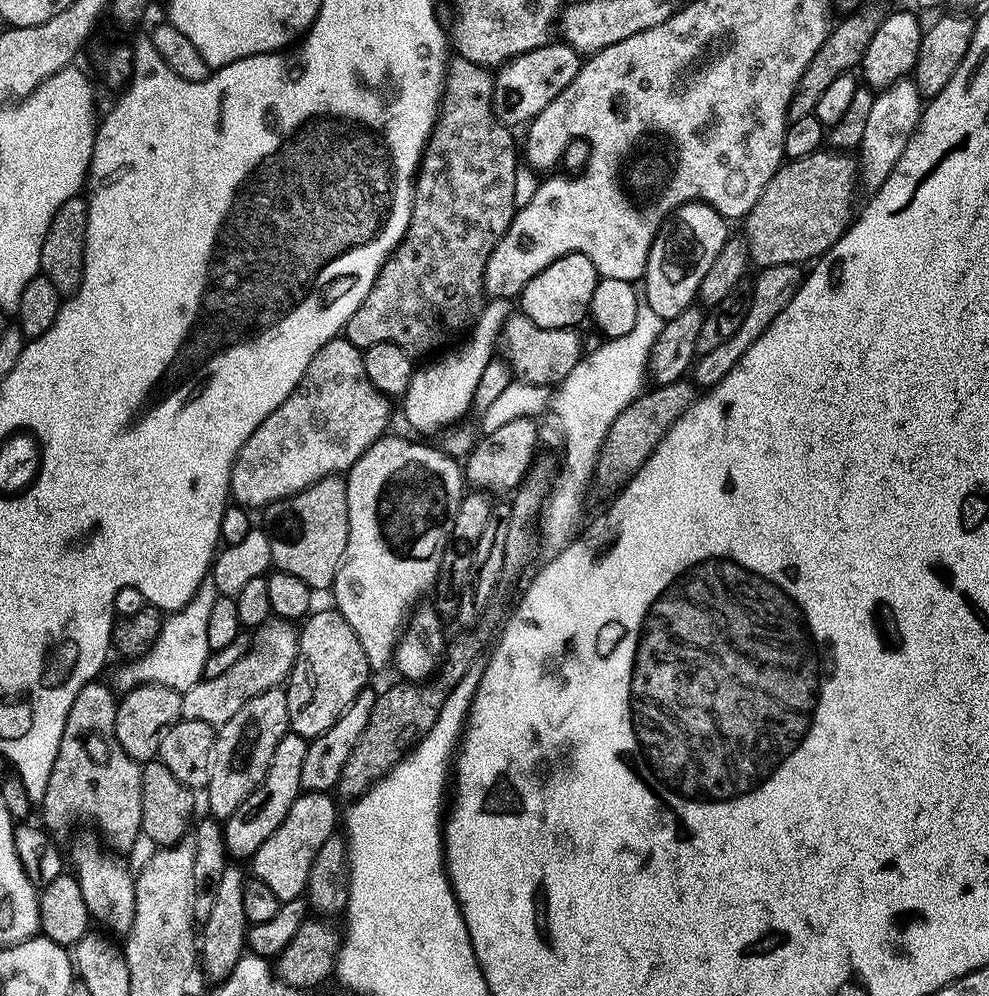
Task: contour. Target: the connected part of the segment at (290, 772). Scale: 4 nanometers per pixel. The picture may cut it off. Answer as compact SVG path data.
M291 730L282 738L282 742L278 742L278 750L274 750L274 758L270 758L270 770L266 778L256 787L254 794L250 794L250 798L246 798L246 802L242 802L242 806L238 806L238 810L234 810L234 814L223 821L224 847L227 848L229 857L251 858L258 846L262 846L262 842L266 842L266 838L270 838L270 834L282 826L286 810L294 806L302 791L302 762L306 759L307 749L308 741Z

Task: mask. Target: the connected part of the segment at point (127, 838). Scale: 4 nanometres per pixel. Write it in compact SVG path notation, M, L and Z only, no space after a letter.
M100 683L82 686L74 706L70 706L70 714L66 714L58 758L54 758L54 770L50 770L50 782L46 782L46 794L38 808L44 811L42 824L49 833L57 834L75 816L81 816L97 824L99 835L107 843L109 840L117 853L124 854L142 836L141 765L122 750L116 737L117 693Z

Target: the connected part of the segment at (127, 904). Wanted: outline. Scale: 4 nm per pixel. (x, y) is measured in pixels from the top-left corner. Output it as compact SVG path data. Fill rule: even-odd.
M95 833L77 838L72 848L72 860L76 866L74 875L82 886L82 898L86 898L88 915L93 921L105 924L112 932L127 934L134 922L134 890L136 878L133 869L123 864L121 857L104 852L102 840ZM120 859L120 860L119 860Z

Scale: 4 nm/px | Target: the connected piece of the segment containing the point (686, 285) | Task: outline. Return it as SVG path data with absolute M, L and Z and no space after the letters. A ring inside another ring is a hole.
M703 202L683 204L660 225L660 231L656 233L652 243L648 265L642 277L642 291L646 294L654 314L658 314L666 321L674 318L674 314L682 314L682 310L693 307L702 286L702 278L706 278L706 270L710 270L714 258L718 258L718 250L722 250L724 243L730 239L728 228L730 228L729 221Z

